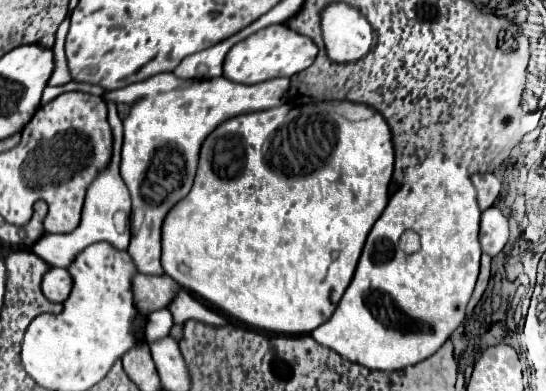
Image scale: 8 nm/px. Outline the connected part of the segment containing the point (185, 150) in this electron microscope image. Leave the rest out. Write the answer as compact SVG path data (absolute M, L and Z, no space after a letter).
M165 72L159 76L153 76L149 80L119 88L119 90L111 90L105 92L103 98L105 102L125 102L131 104L131 112L129 116L123 120L123 128L125 128L125 142L123 142L123 160L121 160L121 178L125 180L131 198L133 198L133 206L143 208L145 210L145 222L139 228L137 234L133 234L131 244L129 244L129 254L133 258L133 262L137 264L137 270L141 274L163 274L163 268L159 264L161 258L161 226L163 220L167 216L167 212L179 202L183 200L191 186L193 186L193 178L197 172L197 164L199 164L199 150L201 144L205 142L205 138L225 120L239 116L239 114L247 114L247 112L259 112L259 110L269 110L275 108L279 104L283 104L283 96L289 92L289 78L275 78L275 80L267 80L261 84L253 84L253 86L245 86L245 84L235 84L231 80L227 80L225 76L207 80L180 80L175 74Z

